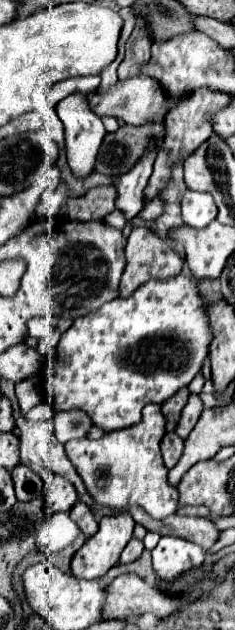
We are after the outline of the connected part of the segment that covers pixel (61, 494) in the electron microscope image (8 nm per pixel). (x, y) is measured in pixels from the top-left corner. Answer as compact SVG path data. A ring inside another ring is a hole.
M55 476L53 486L49 488L49 496L47 496L47 514L69 510L75 502L77 502L75 486L71 486L71 482L67 482L67 478Z

